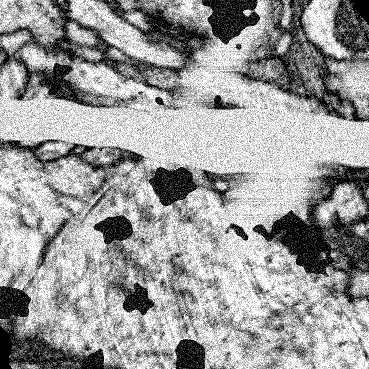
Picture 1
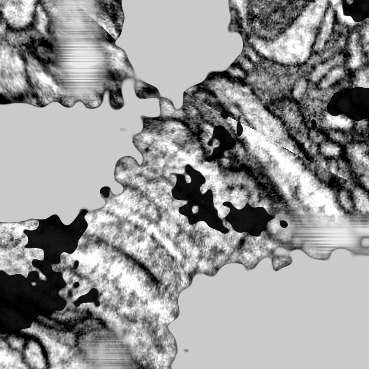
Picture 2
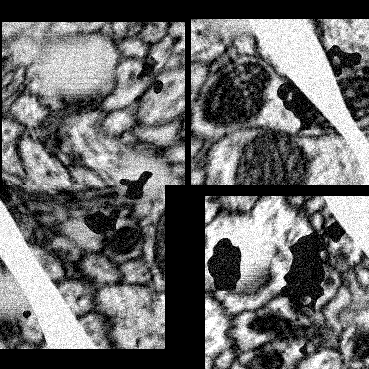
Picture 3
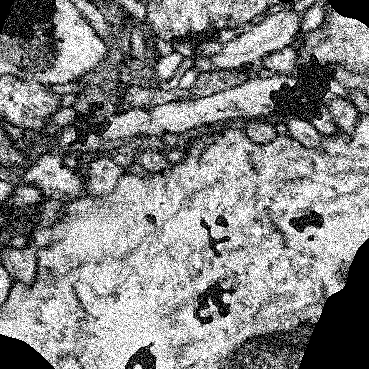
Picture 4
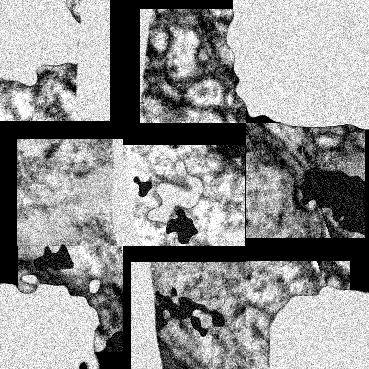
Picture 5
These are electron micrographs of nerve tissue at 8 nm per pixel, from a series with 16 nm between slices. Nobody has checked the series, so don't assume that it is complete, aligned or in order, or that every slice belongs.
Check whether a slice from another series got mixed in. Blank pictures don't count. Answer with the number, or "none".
3

